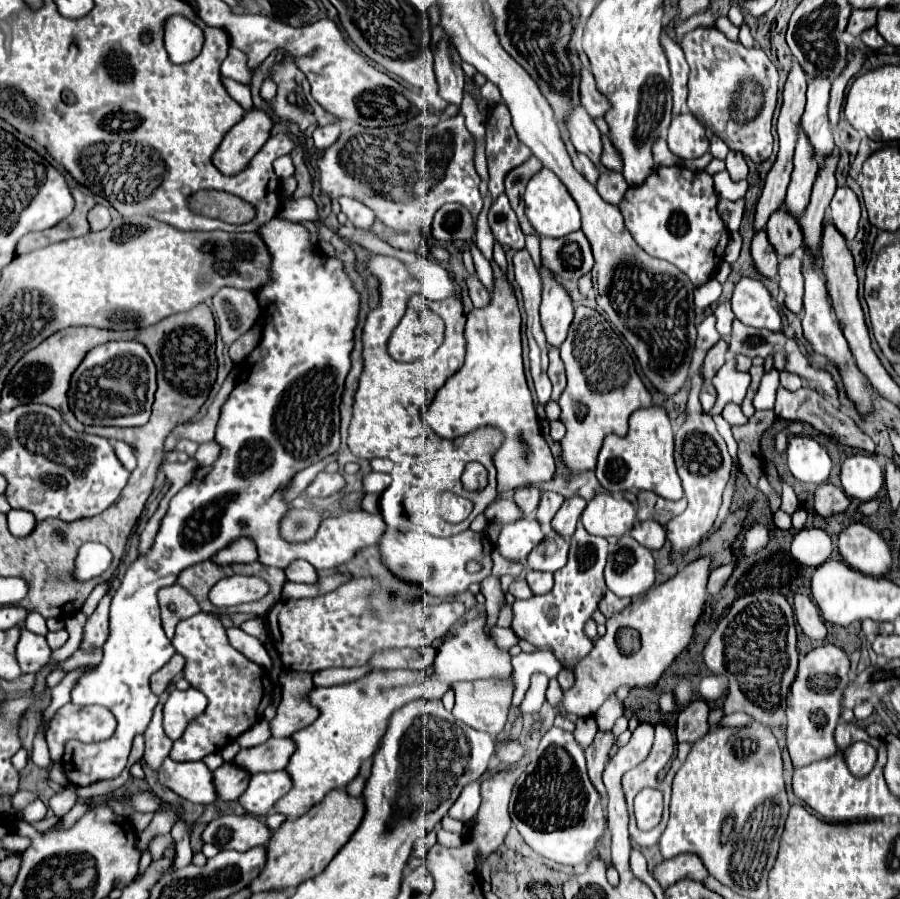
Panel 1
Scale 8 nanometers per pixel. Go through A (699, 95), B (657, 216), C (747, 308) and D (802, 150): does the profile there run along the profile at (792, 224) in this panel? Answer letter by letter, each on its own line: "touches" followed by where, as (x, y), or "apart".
A: apart
B: apart
C: apart
D: touches (790, 210)

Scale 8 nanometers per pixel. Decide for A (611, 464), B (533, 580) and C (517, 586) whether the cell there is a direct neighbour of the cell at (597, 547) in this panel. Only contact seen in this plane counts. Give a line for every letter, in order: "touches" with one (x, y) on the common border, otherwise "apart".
A: apart
B: touches (550, 590)
C: touches (524, 599)

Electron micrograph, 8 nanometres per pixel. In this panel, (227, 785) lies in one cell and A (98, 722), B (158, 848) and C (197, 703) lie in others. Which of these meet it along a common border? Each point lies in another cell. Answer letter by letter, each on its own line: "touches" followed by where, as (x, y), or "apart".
A: apart
B: apart
C: apart

